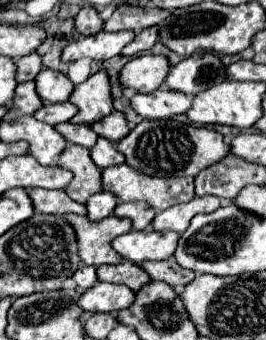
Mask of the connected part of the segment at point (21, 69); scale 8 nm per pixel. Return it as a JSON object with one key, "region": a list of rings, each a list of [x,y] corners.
{"region":[[[36,52],[22,56],[16,60],[16,82],[34,80],[40,70],[42,70],[42,62],[40,62],[40,56]]]}

